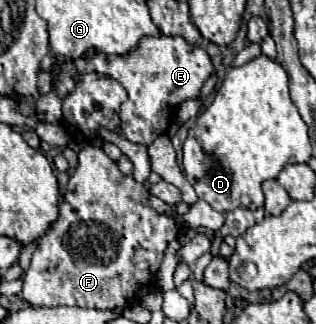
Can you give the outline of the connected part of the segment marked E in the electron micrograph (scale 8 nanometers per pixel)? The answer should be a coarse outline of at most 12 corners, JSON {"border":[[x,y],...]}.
{"border":[[146,36],[126,56],[80,58],[58,72],[118,80],[122,136],[152,144],[214,72],[202,46]]}

